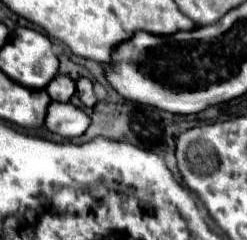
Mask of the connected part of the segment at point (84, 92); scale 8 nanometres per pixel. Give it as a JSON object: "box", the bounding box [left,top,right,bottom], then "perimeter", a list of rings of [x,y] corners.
{"box":[76,77,96,107],"perimeter":[[[82,77],[76,81],[76,93],[80,97],[80,101],[86,105],[86,107],[94,107],[96,105],[96,95],[94,95],[94,83],[88,79],[88,77]]]}

